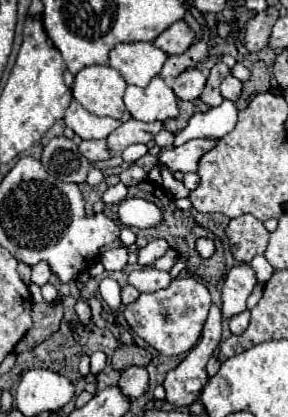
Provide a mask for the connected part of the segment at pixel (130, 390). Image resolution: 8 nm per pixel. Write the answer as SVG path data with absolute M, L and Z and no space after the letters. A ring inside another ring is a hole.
M128 367L126 371L122 371L118 387L132 401L136 397L140 397L148 389L148 371L146 371L146 367Z

